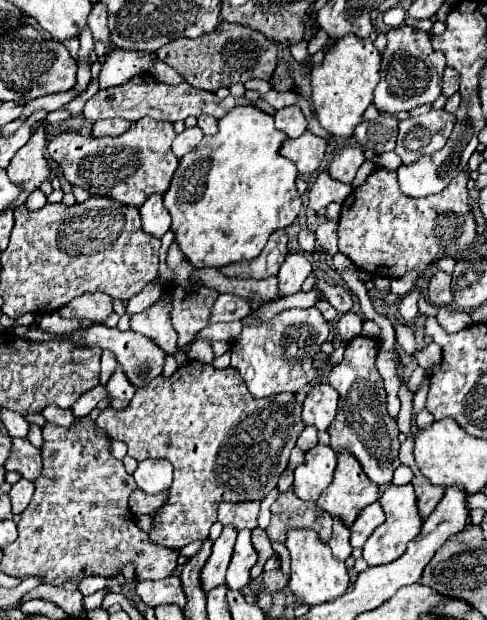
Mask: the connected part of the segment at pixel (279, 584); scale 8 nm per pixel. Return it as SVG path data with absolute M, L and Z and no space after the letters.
M276 569L276 571L264 571L262 573L262 583L264 583L264 587L268 591L280 591L280 589L286 587L288 577L280 569Z

